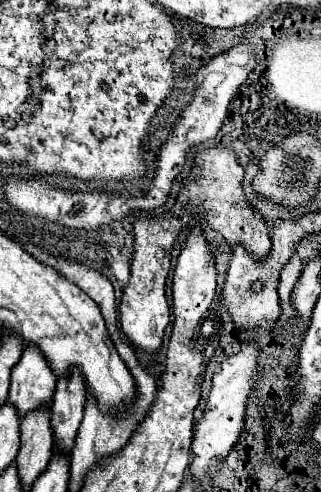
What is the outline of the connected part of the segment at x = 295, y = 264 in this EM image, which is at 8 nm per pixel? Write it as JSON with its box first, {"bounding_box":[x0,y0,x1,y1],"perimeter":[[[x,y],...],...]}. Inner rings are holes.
{"bounding_box":[279,252,303,324],"perimeter":[[[295,252],[295,256],[291,258],[291,262],[287,262],[283,268],[285,268],[285,270],[281,272],[281,284],[279,284],[279,296],[281,296],[281,308],[283,308],[281,320],[279,320],[281,324],[287,322],[289,312],[291,312],[291,292],[293,292],[293,288],[295,288],[295,282],[297,282],[297,278],[299,278],[301,270],[303,270],[301,256]]]}

